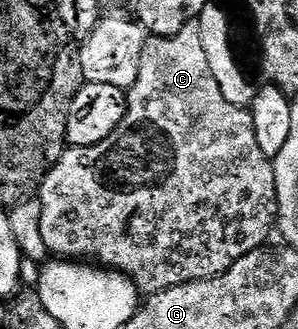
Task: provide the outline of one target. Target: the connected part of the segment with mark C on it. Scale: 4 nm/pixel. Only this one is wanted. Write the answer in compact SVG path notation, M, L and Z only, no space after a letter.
M200 22L188 23L179 29L179 33L165 38L146 38L143 57L139 61L139 77L127 91L123 121L119 121L115 133L111 133L111 137L103 137L99 145L66 146L57 164L47 173L39 192L39 200L42 205L39 229L50 256L64 257L69 261L93 261L98 255L106 268L128 276L141 293L162 291L196 279L215 277L227 270L239 257L251 253L264 240L261 238L274 222L277 205L273 160L267 158L263 149L259 149L259 141L255 141L255 121L251 121L249 108L231 105L231 101L223 97L223 89L219 89L219 81L215 81L215 73L211 73L211 64L207 62L207 52L203 50Z

